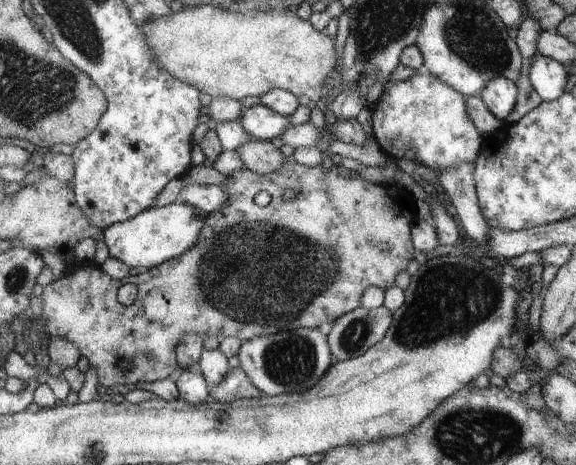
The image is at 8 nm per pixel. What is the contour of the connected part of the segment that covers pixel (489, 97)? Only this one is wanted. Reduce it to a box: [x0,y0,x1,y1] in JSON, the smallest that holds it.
[478,77,518,120]

